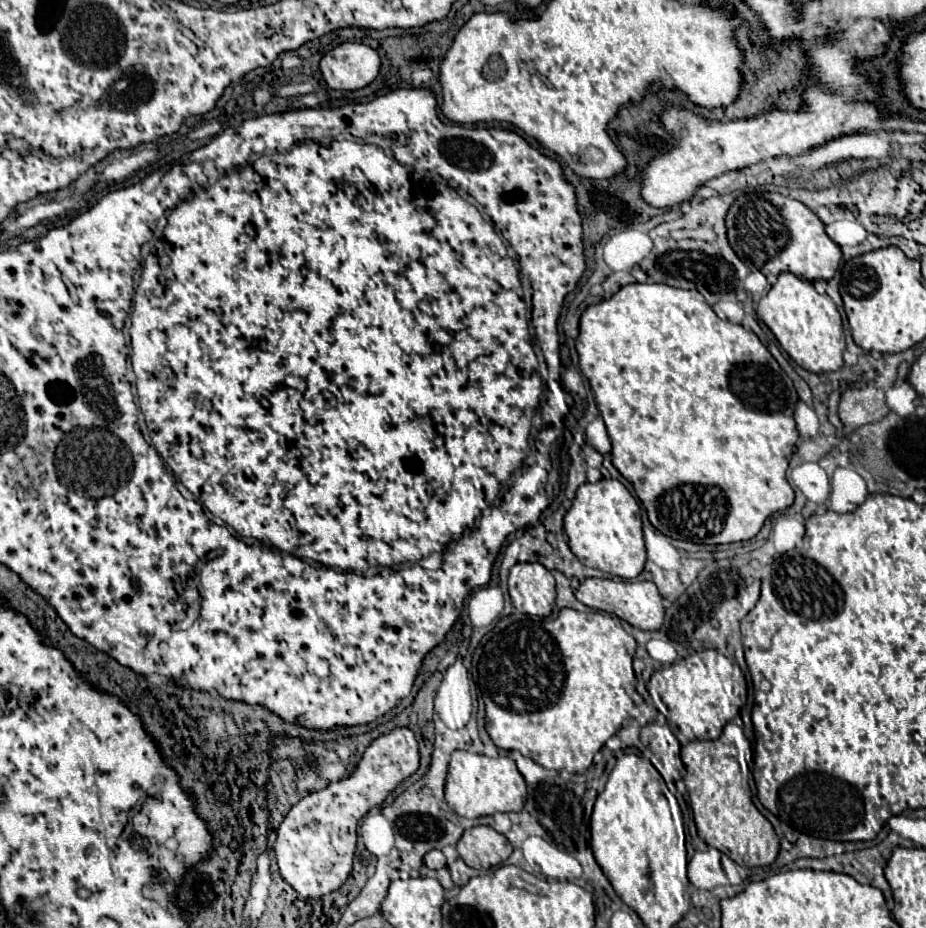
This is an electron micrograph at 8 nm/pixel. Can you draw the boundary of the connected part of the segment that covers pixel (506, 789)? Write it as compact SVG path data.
M454 751L446 779L446 803L452 811L464 817L482 817L494 813L522 811L526 801L526 781L520 775L516 761L510 757L486 757L470 751Z

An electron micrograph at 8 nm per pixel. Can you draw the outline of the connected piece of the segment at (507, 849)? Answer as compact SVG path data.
M478 825L464 831L458 841L458 853L472 869L492 869L510 857L512 845L492 827Z

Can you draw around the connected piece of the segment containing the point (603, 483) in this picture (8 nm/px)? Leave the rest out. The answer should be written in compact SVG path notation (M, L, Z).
M600 479L596 483L584 483L576 491L576 499L572 501L572 507L568 509L564 517L564 531L568 535L568 545L572 553L586 565L596 567L600 571L634 579L640 575L646 563L646 547L644 547L644 535L642 535L642 519L640 519L640 505L630 495L630 491L616 479Z

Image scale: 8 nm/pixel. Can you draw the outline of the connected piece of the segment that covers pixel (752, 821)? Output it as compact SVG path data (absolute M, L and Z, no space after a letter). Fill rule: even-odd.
M732 721L724 726L718 739L692 741L682 747L682 761L686 765L684 783L700 839L742 867L764 867L776 859L780 839L770 821L752 803L747 760L753 760L752 746L742 727Z

